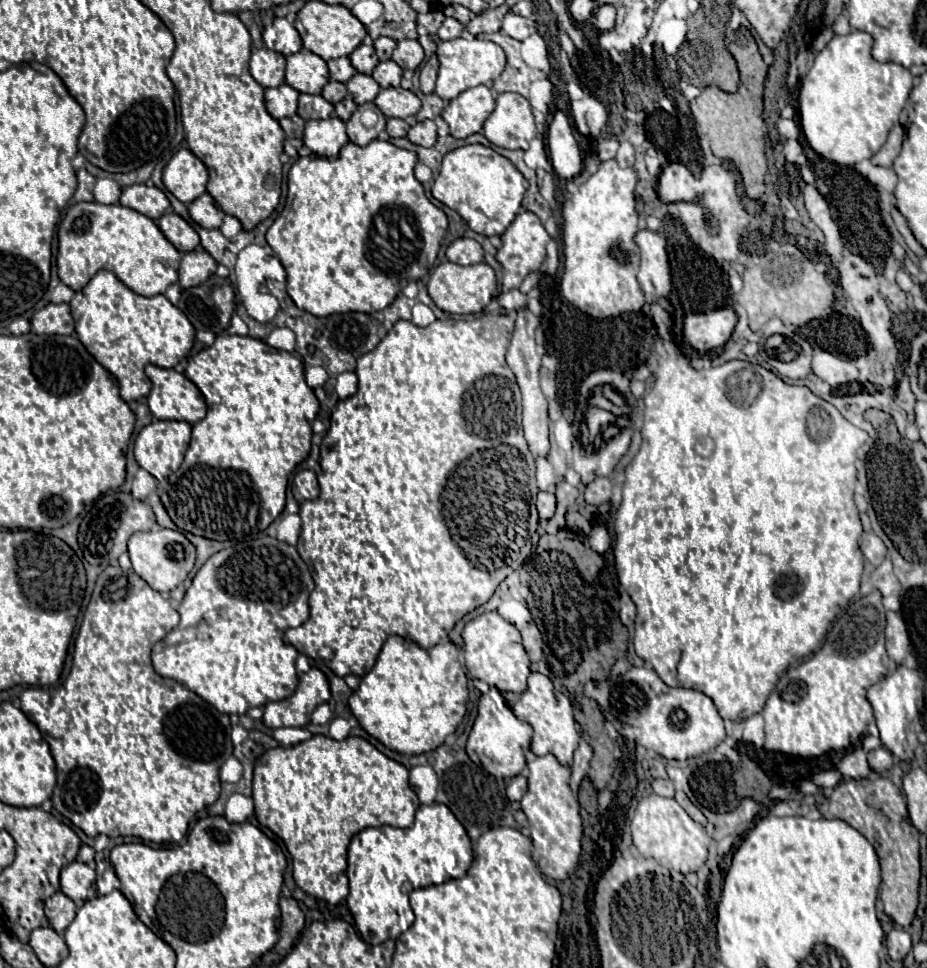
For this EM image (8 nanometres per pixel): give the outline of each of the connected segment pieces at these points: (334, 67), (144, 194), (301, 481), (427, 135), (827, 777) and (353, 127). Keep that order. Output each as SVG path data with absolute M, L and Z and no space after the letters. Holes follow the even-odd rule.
M346 56L328 60L328 70L330 70L330 78L336 82L348 82L356 74L356 68L352 66L350 58L346 58Z
M132 184L124 188L120 204L152 220L158 220L166 210L170 210L170 200L166 198L166 194L160 188L146 186L146 184Z
M300 470L294 480L292 480L292 494L298 502L306 502L306 500L316 500L318 498L318 482L316 482L316 474L312 470Z
M422 120L408 130L408 140L414 144L420 144L420 146L426 146L426 148L434 146L436 138L438 138L436 136L436 124L432 120Z
M834 768L814 774L811 780L820 788L833 789L843 779L843 776Z
M368 102L368 104L358 106L358 110L352 114L352 118L348 120L346 126L348 126L348 138L358 146L366 146L372 140L376 140L378 134L386 128L386 116L380 112L380 108L374 102ZM364 110L372 110L376 114L376 124L374 126L364 126L362 124L362 112Z

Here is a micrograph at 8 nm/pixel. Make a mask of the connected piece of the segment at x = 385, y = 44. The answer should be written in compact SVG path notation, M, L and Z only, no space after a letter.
M378 38L378 40L374 40L374 48L376 48L376 54L378 54L380 60L388 60L392 56L392 50L396 48L396 40Z

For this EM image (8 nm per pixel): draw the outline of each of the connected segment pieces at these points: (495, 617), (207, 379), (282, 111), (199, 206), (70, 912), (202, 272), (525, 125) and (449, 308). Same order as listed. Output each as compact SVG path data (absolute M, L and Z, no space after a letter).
M484 612L482 616L470 620L462 632L464 638L464 664L469 678L486 682L489 688L500 690L502 696L506 692L522 694L526 690L526 680L530 676L530 660L522 646L522 636L506 622L498 612Z
M220 334L216 342L194 358L184 372L204 394L208 414L192 426L190 448L178 470L178 482L166 490L166 510L180 530L210 540L238 540L264 532L284 510L288 478L310 454L312 422L318 400L304 380L304 364L298 356L270 348L258 338Z
M288 84L266 88L266 108L276 120L294 116L298 108L298 92Z
M208 192L202 194L200 198L196 198L194 202L190 202L188 210L190 210L192 220L198 222L202 228L208 228L208 230L210 228L220 228L224 216L226 216Z
M54 892L46 900L44 910L46 910L46 918L50 920L50 926L58 934L62 934L68 928L68 924L74 920L74 916L76 916L76 904L68 896L64 896L62 892Z
M196 248L192 252L186 252L180 262L180 280L178 284L182 288L192 288L202 284L208 276L216 272L216 260L202 248Z
M504 92L496 98L496 108L484 122L484 136L500 148L526 150L536 136L534 114L530 102L512 92Z
M444 262L436 266L428 280L428 294L436 302L436 306L448 314L478 314L482 312L490 300L496 296L496 274L486 264L472 264L472 266L458 266L452 262Z

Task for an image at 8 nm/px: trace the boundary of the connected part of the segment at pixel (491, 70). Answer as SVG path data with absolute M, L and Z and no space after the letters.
M454 38L448 42L438 44L438 60L440 60L440 70L438 70L438 80L436 80L436 94L440 98L452 100L460 92L480 86L480 84L492 84L500 72L506 66L506 54L504 50L490 42L490 40L478 40L478 38Z

